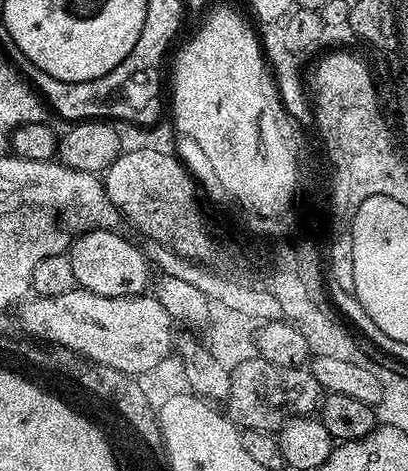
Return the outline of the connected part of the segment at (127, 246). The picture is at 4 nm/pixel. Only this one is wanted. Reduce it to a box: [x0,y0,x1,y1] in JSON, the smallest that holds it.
[70,228,150,298]

